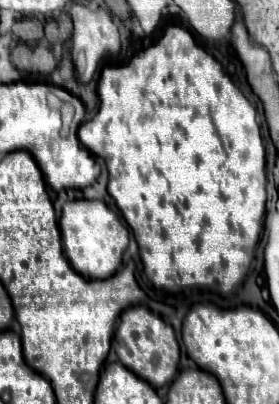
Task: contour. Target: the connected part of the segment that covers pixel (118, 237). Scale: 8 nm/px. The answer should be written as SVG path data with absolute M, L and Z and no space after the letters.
M68 200L62 208L60 232L64 242L64 252L74 266L86 278L108 278L116 272L122 262L122 252L128 246L130 232L120 220L120 216L108 208L102 200Z

